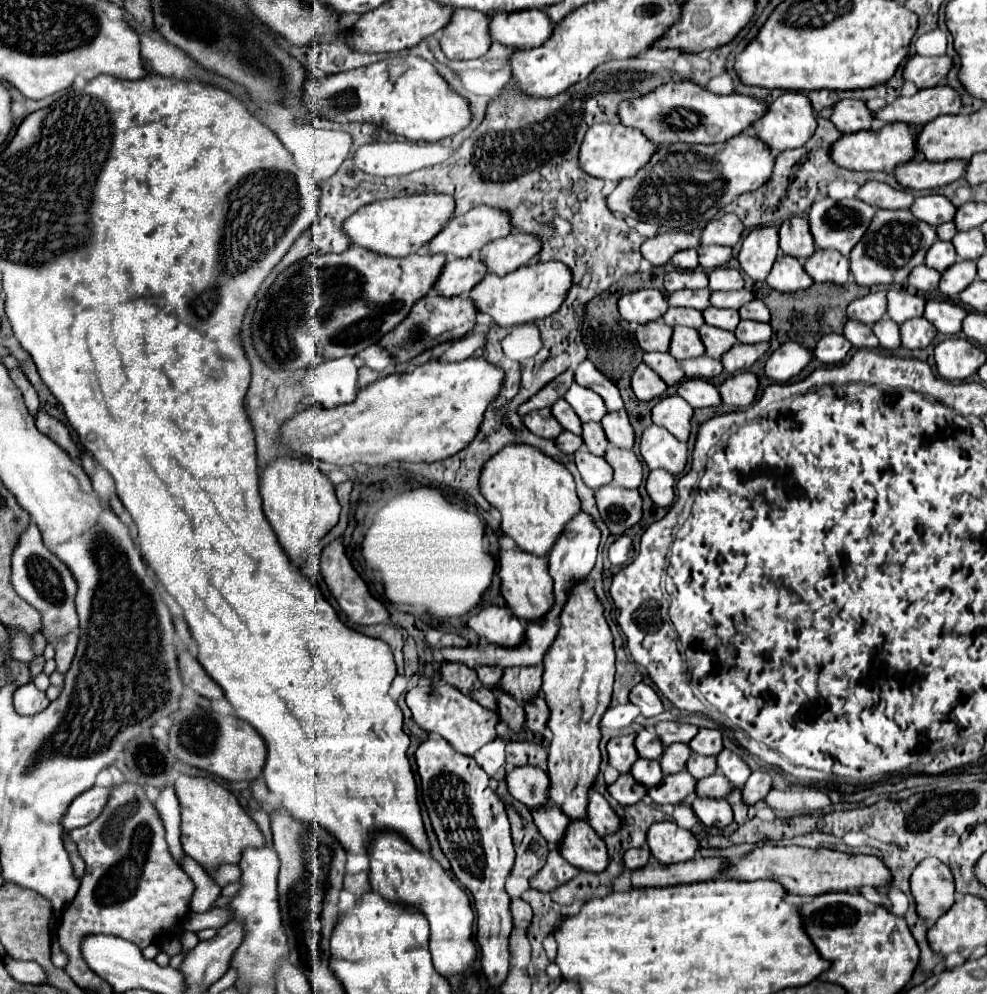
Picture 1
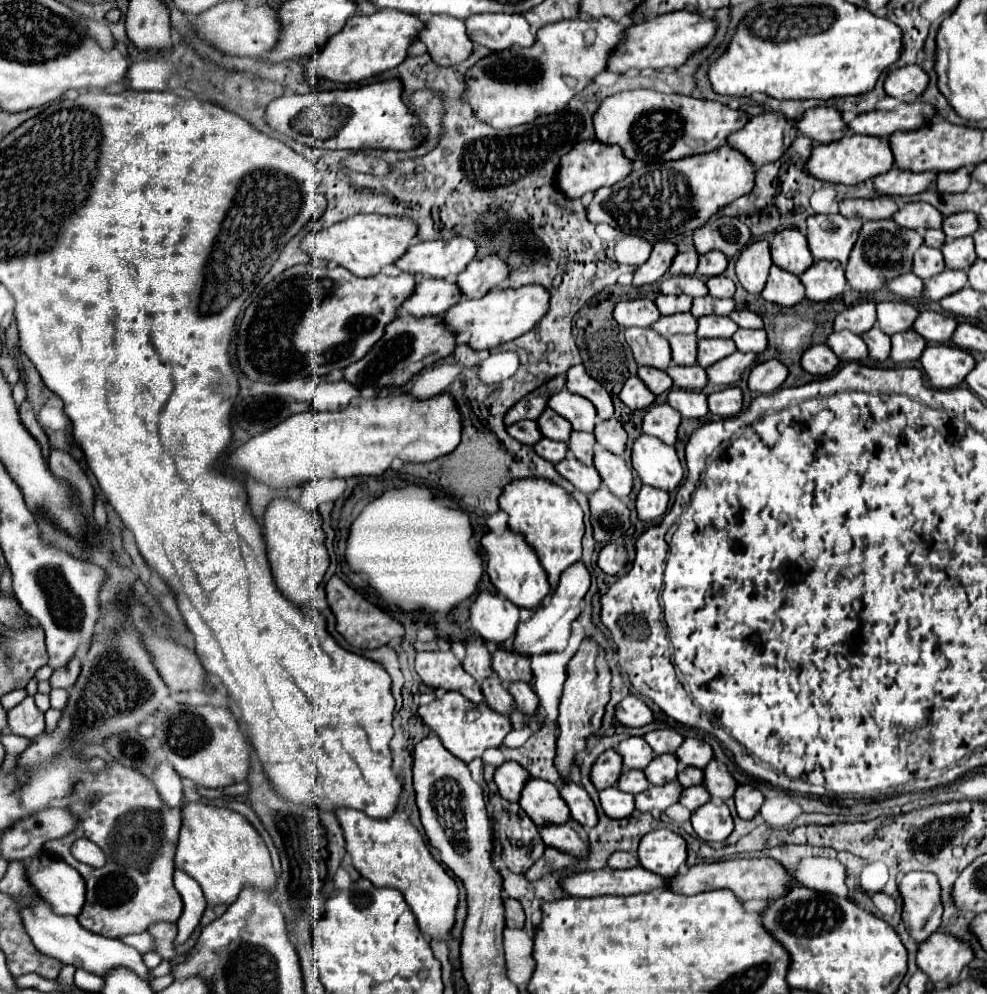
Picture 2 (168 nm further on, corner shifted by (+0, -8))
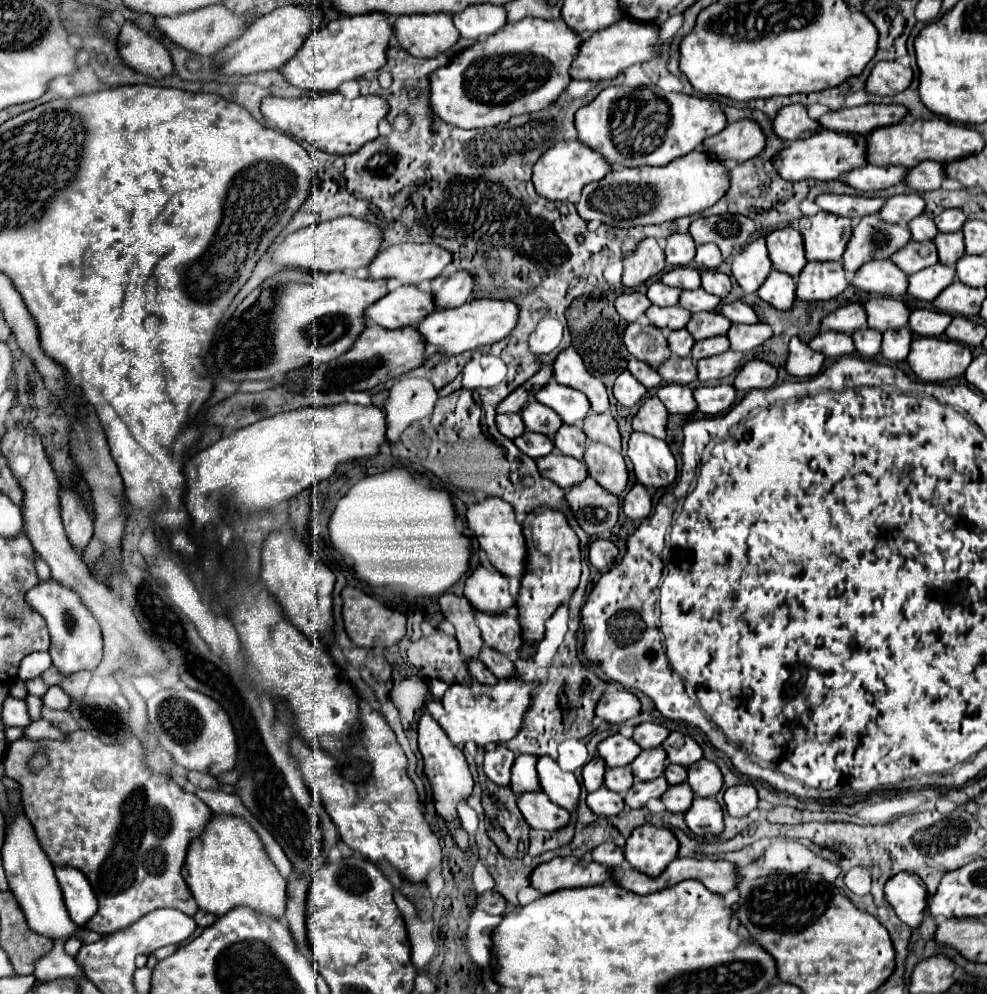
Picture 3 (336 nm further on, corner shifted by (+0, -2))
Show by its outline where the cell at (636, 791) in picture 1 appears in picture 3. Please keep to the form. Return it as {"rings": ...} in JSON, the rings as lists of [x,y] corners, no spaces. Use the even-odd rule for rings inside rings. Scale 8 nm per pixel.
{"rings":[[[602,786],[600,790],[588,794],[586,802],[592,808],[592,812],[598,814],[598,816],[616,816],[624,810],[622,794],[618,794],[614,790],[608,790],[606,786]]]}

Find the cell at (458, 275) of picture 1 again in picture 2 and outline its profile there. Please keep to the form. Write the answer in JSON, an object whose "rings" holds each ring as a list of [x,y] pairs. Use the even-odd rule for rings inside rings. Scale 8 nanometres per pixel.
{"rings":[[[415,274],[414,277],[414,290],[400,306],[398,316],[406,312],[414,318],[444,316],[462,298],[460,290],[452,282],[444,282],[424,274]]]}

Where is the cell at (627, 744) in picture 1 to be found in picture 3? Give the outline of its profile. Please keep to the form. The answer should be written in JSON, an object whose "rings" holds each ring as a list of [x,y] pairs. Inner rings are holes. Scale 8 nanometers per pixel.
{"rings":[[[594,756],[594,758],[584,766],[584,774],[582,774],[582,780],[584,780],[586,790],[588,790],[588,792],[594,792],[594,790],[602,788],[602,786],[604,786],[604,774],[606,774],[604,758]]]}

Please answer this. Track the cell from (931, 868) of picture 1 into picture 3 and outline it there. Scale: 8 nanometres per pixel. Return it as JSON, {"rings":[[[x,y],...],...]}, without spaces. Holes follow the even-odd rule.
{"rings":[[[898,872],[886,882],[886,902],[910,928],[918,928],[928,916],[928,890],[912,872]]]}

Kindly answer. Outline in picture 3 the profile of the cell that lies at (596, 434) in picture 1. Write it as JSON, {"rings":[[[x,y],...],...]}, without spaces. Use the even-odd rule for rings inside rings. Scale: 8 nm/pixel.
{"rings":[[[564,424],[554,436],[554,446],[558,452],[582,460],[584,450],[586,450],[586,434],[580,426]]]}

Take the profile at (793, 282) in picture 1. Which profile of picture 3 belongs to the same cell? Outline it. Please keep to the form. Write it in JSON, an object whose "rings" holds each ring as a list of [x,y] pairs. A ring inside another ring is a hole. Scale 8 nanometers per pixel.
{"rings":[[[772,270],[758,290],[758,296],[778,310],[790,310],[796,300],[796,282],[780,270]]]}

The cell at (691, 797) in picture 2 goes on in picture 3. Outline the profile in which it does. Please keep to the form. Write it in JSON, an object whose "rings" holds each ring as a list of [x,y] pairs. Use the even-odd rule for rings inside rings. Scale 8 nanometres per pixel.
{"rings":[[[682,782],[682,784],[670,786],[668,792],[662,796],[662,802],[670,812],[686,812],[694,802],[694,792],[688,786],[688,782]]]}

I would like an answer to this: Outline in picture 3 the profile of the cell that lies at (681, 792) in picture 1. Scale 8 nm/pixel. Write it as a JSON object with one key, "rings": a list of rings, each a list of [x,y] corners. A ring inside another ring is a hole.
{"rings":[[[660,776],[656,780],[650,780],[650,782],[636,780],[632,790],[628,794],[624,794],[624,802],[630,808],[644,808],[648,800],[660,798],[668,788],[670,788],[670,784],[664,780],[664,776]]]}

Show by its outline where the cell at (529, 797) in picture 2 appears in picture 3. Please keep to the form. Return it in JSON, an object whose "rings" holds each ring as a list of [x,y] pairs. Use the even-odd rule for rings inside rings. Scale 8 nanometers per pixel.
{"rings":[[[518,756],[516,764],[512,766],[512,780],[510,788],[516,796],[528,794],[528,792],[542,792],[538,772],[536,772],[536,756]]]}

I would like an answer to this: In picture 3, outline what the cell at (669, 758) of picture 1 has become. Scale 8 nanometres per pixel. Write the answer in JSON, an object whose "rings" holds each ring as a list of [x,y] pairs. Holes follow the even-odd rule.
{"rings":[[[658,746],[658,748],[650,748],[650,750],[642,750],[640,756],[632,762],[632,772],[634,776],[638,776],[640,780],[652,780],[652,778],[658,778],[664,774],[666,770],[666,754],[664,754],[664,748]]]}

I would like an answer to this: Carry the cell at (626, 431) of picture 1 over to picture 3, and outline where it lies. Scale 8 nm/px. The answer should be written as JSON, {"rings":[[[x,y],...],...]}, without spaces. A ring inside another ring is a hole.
{"rings":[[[610,412],[602,414],[590,414],[584,420],[584,432],[590,440],[602,442],[614,450],[620,450],[620,432],[618,432],[618,422]]]}

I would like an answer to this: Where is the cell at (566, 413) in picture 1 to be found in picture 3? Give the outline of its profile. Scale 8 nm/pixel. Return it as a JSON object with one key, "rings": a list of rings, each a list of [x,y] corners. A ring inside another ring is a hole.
{"rings":[[[536,400],[526,404],[526,408],[522,412],[522,420],[526,424],[526,430],[546,434],[548,438],[552,438],[558,432],[558,428],[564,424],[552,408],[548,408]]]}

